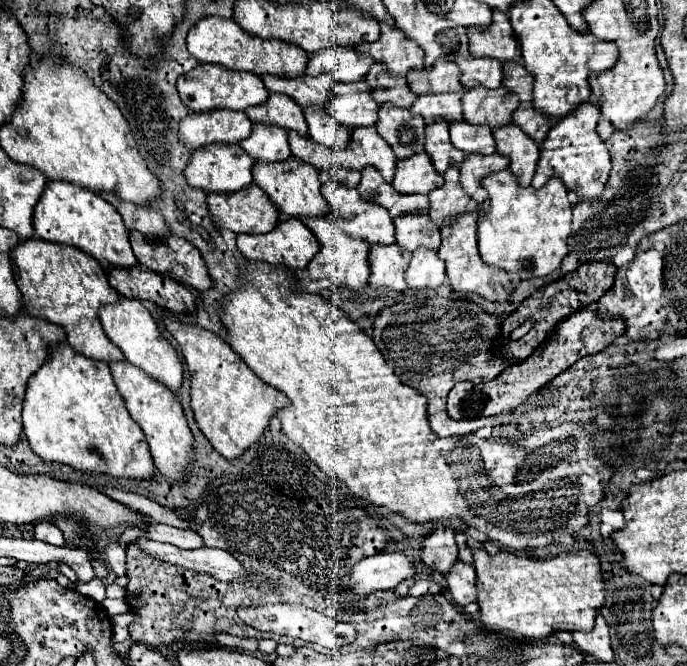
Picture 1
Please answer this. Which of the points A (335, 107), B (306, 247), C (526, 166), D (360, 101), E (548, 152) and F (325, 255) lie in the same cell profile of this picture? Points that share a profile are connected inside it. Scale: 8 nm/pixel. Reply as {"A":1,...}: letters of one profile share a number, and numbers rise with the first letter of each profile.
{"A":1,"B":2,"C":3,"D":1,"E":4,"F":5}

